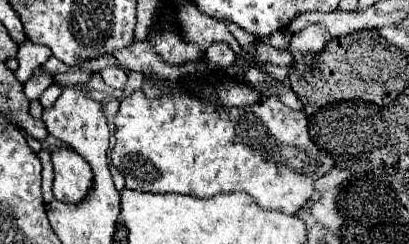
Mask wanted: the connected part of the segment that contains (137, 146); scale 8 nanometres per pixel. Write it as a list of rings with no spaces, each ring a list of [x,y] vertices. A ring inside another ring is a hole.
[[[135,91],[119,103],[115,139],[111,163],[125,177],[127,189],[141,193],[183,193],[201,199],[217,193],[245,191],[263,209],[275,209],[285,215],[295,215],[315,193],[313,183],[335,167],[335,159],[313,143],[307,129],[307,115],[289,109],[275,97],[251,107],[217,109],[189,93],[149,101],[141,91]]]

